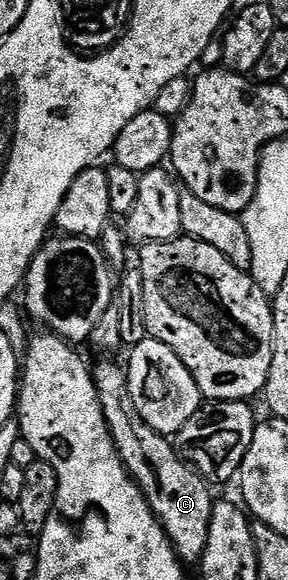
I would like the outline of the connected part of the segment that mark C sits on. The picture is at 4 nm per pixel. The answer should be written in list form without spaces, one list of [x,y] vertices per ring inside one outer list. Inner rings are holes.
[[[102,358],[96,364],[93,363],[92,371],[96,390],[99,392],[100,407],[119,458],[131,477],[139,483],[181,559],[190,564],[192,561],[199,561],[207,546],[214,505],[209,483],[184,462],[177,454],[175,445],[165,435],[151,430],[137,432],[133,411],[120,405],[120,402],[131,399],[128,369],[122,362]]]

